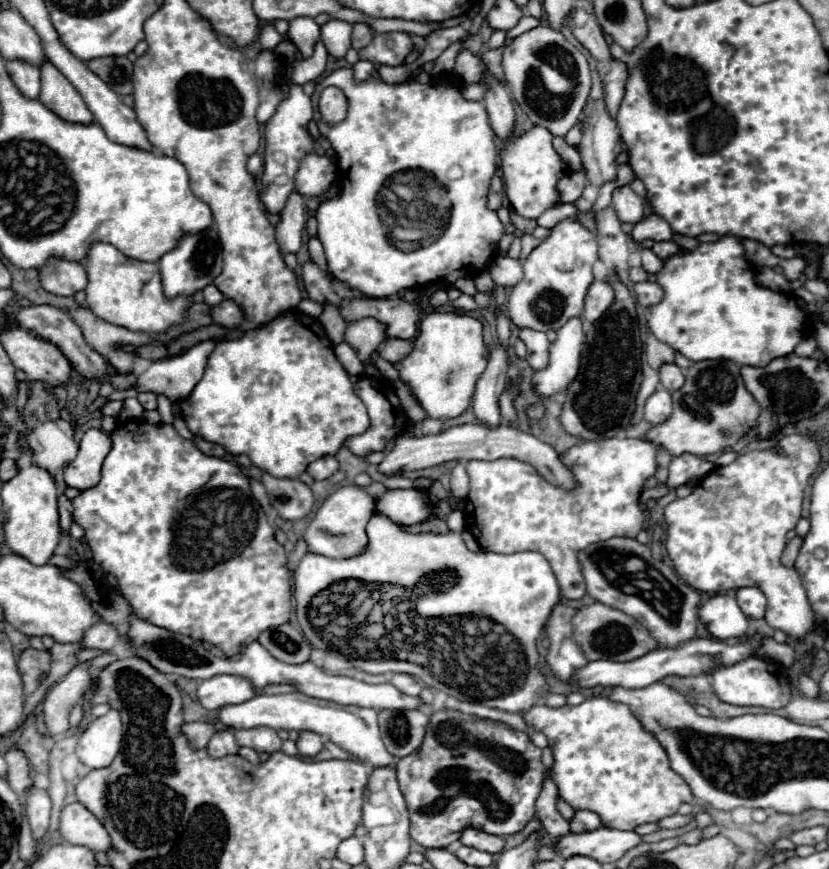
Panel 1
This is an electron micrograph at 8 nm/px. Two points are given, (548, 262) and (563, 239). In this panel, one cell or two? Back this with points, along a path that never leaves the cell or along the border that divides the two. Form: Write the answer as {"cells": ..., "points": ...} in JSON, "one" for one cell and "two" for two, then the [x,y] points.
{"cells":"one","points":[[562,253]]}

